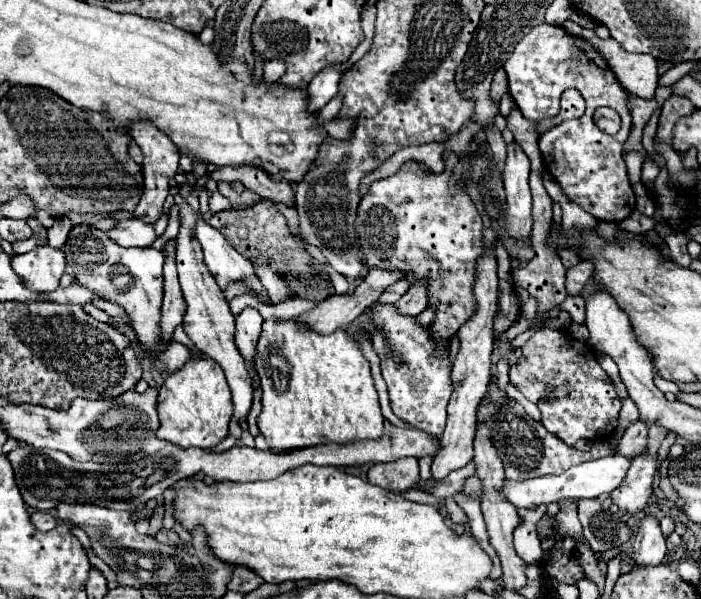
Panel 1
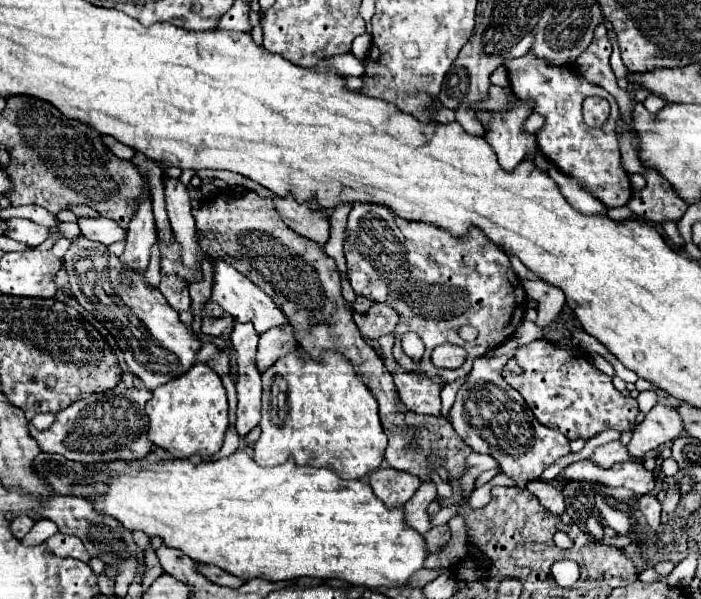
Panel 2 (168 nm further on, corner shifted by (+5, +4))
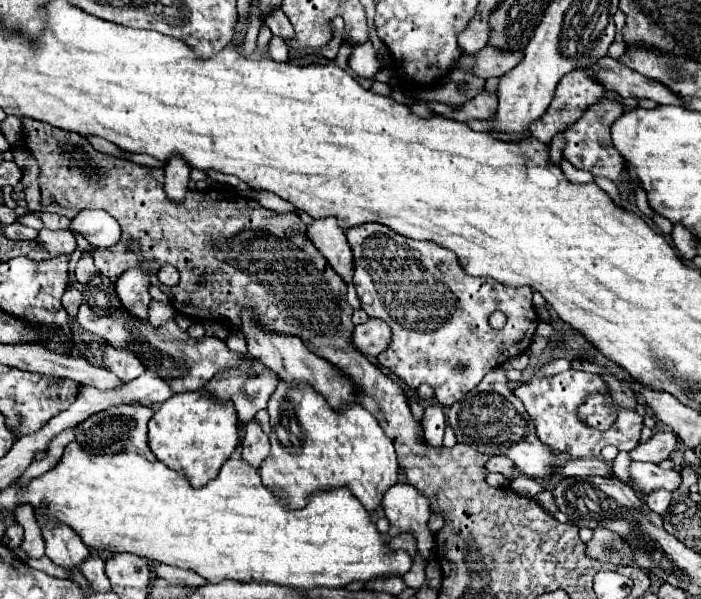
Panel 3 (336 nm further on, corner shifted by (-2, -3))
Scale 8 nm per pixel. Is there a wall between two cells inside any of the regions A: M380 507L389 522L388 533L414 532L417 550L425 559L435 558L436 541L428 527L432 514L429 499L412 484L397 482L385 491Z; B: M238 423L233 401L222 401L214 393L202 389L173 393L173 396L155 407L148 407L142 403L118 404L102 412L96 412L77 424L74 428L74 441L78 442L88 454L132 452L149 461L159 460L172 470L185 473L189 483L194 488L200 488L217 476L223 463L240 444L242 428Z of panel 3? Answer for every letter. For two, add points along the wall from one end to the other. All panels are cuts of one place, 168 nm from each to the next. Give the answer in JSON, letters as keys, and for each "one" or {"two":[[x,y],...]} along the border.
{"A":"one","B":{"two":[[155,407],[147,423],[147,443],[156,459]]}}

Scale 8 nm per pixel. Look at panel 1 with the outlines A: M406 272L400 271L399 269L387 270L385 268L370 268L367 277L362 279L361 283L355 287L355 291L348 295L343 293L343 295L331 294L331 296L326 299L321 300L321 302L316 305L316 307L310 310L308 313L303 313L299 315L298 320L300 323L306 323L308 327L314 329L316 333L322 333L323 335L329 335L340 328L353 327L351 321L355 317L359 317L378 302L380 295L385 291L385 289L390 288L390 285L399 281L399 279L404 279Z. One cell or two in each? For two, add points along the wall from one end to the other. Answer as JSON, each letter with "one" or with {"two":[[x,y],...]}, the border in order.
{"A":"one"}

